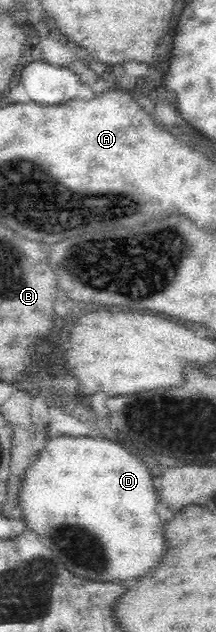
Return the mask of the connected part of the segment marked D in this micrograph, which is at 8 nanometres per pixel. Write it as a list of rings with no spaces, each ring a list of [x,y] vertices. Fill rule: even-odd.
[[[56,435],[51,439],[48,439],[43,446],[43,449],[38,453],[38,456],[33,460],[33,464],[25,474],[25,479],[23,480],[23,485],[21,486],[19,492],[19,502],[20,506],[23,510],[23,519],[25,519],[25,523],[29,526],[40,538],[40,542],[44,546],[47,546],[57,558],[58,562],[62,563],[66,569],[70,571],[70,573],[82,578],[86,579],[86,581],[94,581],[94,582],[124,582],[124,580],[128,580],[128,578],[134,578],[134,580],[138,580],[138,578],[144,578],[148,572],[152,572],[150,568],[156,568],[158,564],[160,564],[160,560],[162,560],[162,556],[166,554],[166,540],[164,540],[164,534],[162,534],[162,520],[158,518],[158,514],[156,514],[156,488],[154,488],[154,484],[152,484],[152,474],[150,474],[150,470],[148,467],[144,466],[136,456],[132,456],[132,451],[128,446],[124,446],[122,442],[126,442],[126,440],[119,442],[112,442],[109,439],[106,439],[106,436],[102,438],[90,438],[90,437],[69,437],[66,435]]]

